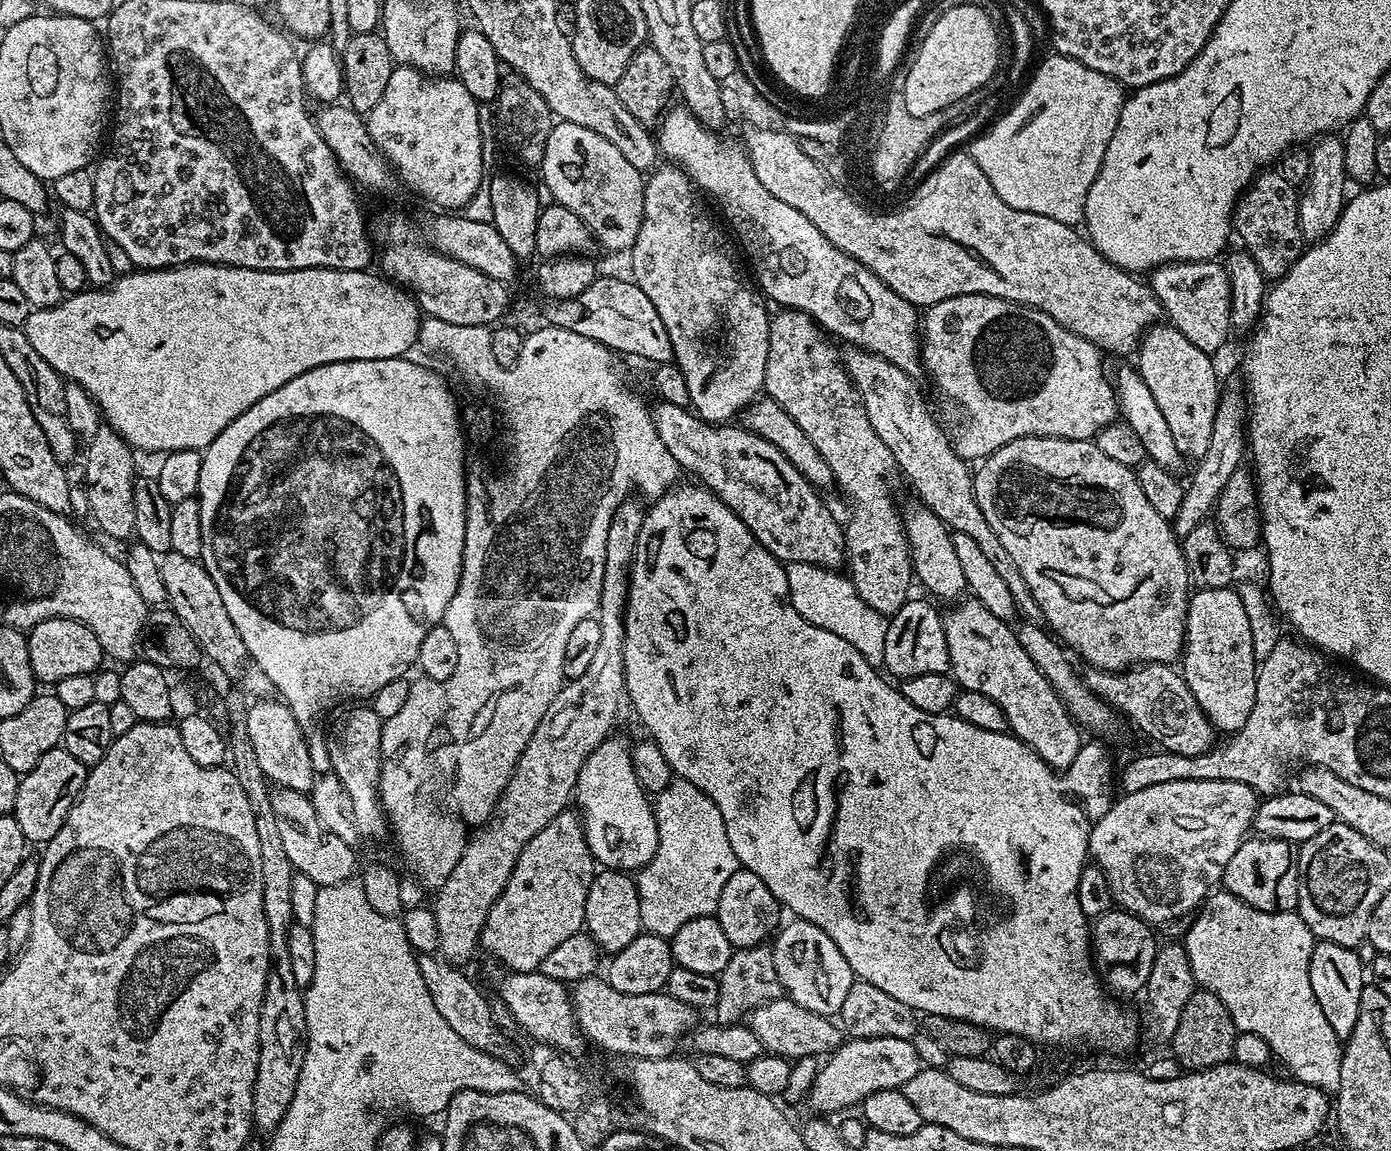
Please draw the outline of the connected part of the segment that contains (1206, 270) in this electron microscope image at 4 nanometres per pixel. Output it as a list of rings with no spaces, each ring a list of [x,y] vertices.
[[[1186,260],[1179,264],[1162,264],[1151,273],[1150,287],[1158,298],[1163,315],[1167,317],[1172,327],[1178,329],[1186,338],[1190,338],[1190,342],[1194,342],[1198,350],[1216,354],[1223,346],[1228,332],[1230,333],[1232,322],[1232,291],[1223,263]]]

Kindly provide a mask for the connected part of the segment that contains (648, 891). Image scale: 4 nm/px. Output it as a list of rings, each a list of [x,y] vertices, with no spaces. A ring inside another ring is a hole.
[[[673,779],[654,800],[658,850],[652,863],[635,877],[642,910],[641,929],[654,936],[672,937],[690,918],[715,913],[722,886],[738,871],[738,861],[726,836],[722,810],[698,786]]]

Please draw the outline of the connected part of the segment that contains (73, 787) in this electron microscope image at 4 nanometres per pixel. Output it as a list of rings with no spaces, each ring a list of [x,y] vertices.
[[[61,746],[42,754],[38,766],[19,777],[14,815],[18,826],[22,826],[22,834],[29,845],[43,846],[54,838],[54,834],[58,834],[58,830],[66,822],[66,814],[70,814],[70,810],[80,799],[89,771],[89,765],[78,762],[74,754]]]

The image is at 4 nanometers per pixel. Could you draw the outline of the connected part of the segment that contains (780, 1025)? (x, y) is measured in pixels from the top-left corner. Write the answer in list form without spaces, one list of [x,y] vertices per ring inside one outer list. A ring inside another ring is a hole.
[[[787,998],[772,1000],[769,1004],[754,1009],[750,1014],[750,1027],[754,1034],[758,1034],[764,1049],[785,1058],[820,1055],[823,1057],[835,1052],[846,1039],[841,1025],[835,1019],[814,1014]]]

